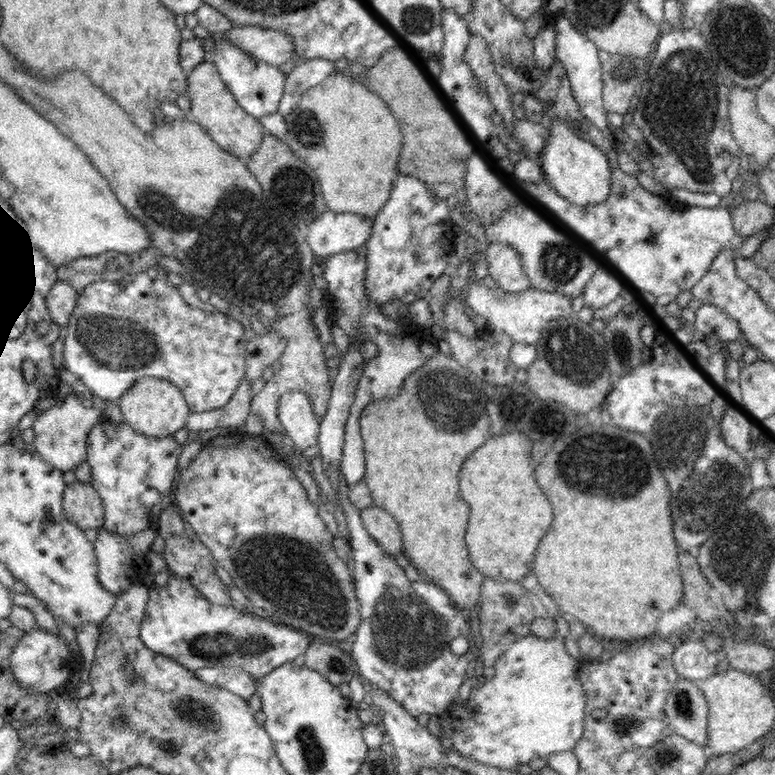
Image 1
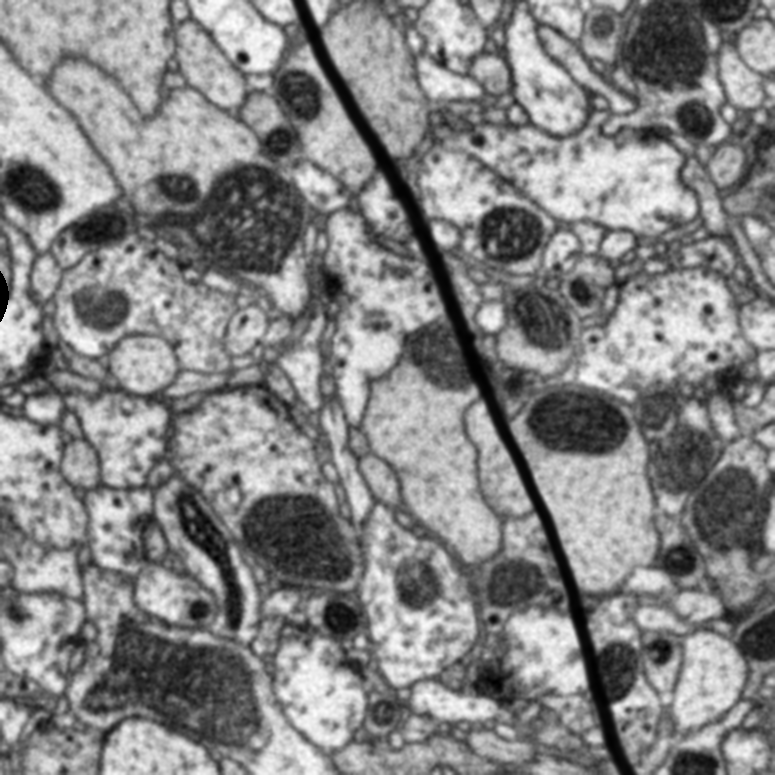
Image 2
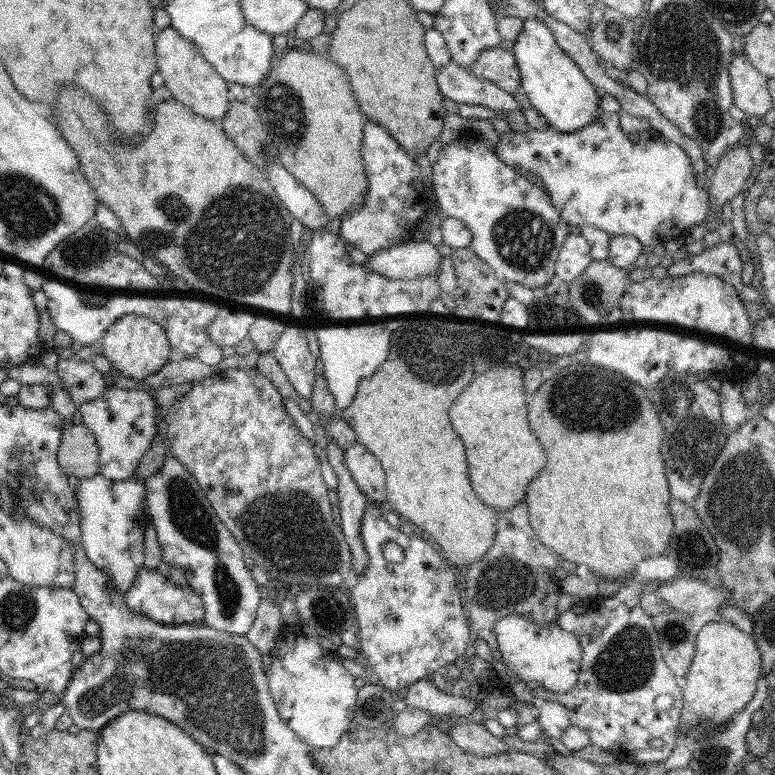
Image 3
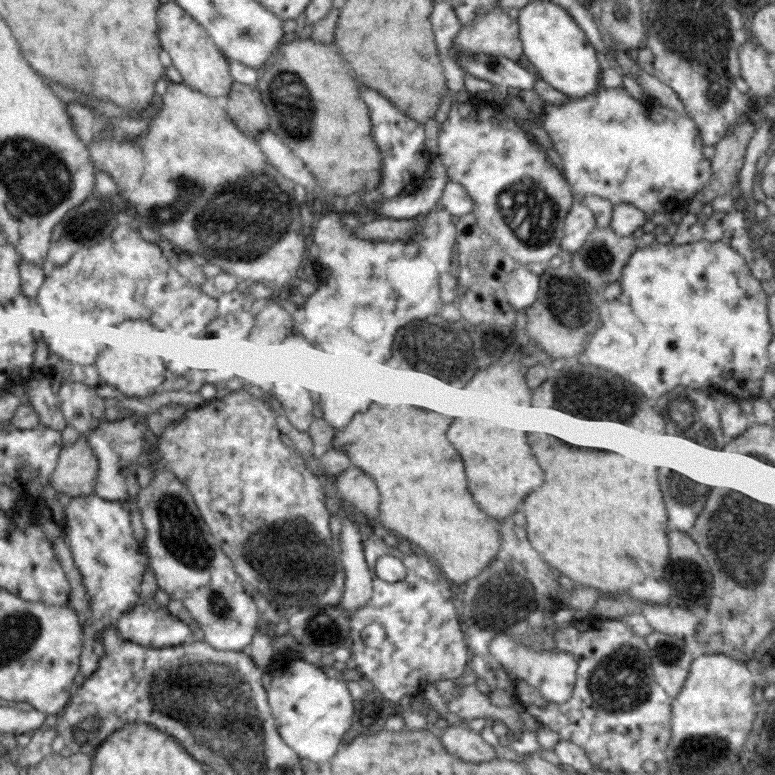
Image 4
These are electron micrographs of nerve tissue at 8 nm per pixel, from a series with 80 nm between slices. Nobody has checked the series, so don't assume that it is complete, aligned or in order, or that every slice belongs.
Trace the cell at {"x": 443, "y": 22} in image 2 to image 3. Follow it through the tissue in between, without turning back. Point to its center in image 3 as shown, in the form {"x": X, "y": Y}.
{"x": 466, "y": 21}

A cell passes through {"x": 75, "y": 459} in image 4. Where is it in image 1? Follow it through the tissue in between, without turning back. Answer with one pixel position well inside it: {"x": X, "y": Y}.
{"x": 82, "y": 504}

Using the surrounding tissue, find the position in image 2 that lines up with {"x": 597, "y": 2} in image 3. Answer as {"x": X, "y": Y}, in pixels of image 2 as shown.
{"x": 587, "y": 1}

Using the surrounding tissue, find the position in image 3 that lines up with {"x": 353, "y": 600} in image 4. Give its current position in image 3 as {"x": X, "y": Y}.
{"x": 356, "y": 581}

